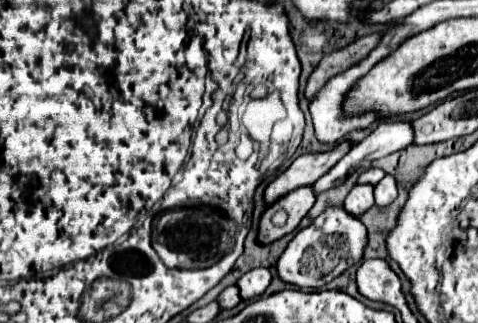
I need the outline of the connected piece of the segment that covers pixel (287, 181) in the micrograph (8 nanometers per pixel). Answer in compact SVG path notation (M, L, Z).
M346 139L326 153L304 153L304 155L296 157L292 161L292 165L266 187L266 191L264 191L266 205L272 205L278 197L294 191L296 187L316 183L324 173L328 173L350 151L350 147L352 147L352 143Z

